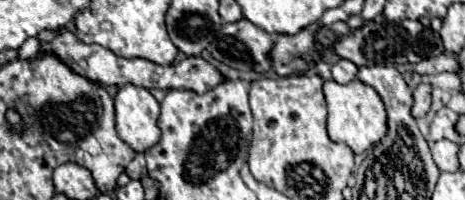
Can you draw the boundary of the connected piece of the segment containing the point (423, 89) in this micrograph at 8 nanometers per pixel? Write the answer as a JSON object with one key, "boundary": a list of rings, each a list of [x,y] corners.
{"boundary":[[[421,83],[413,91],[413,109],[411,109],[411,115],[415,119],[419,119],[419,117],[425,117],[429,109],[431,109],[431,85],[429,83]]]}

